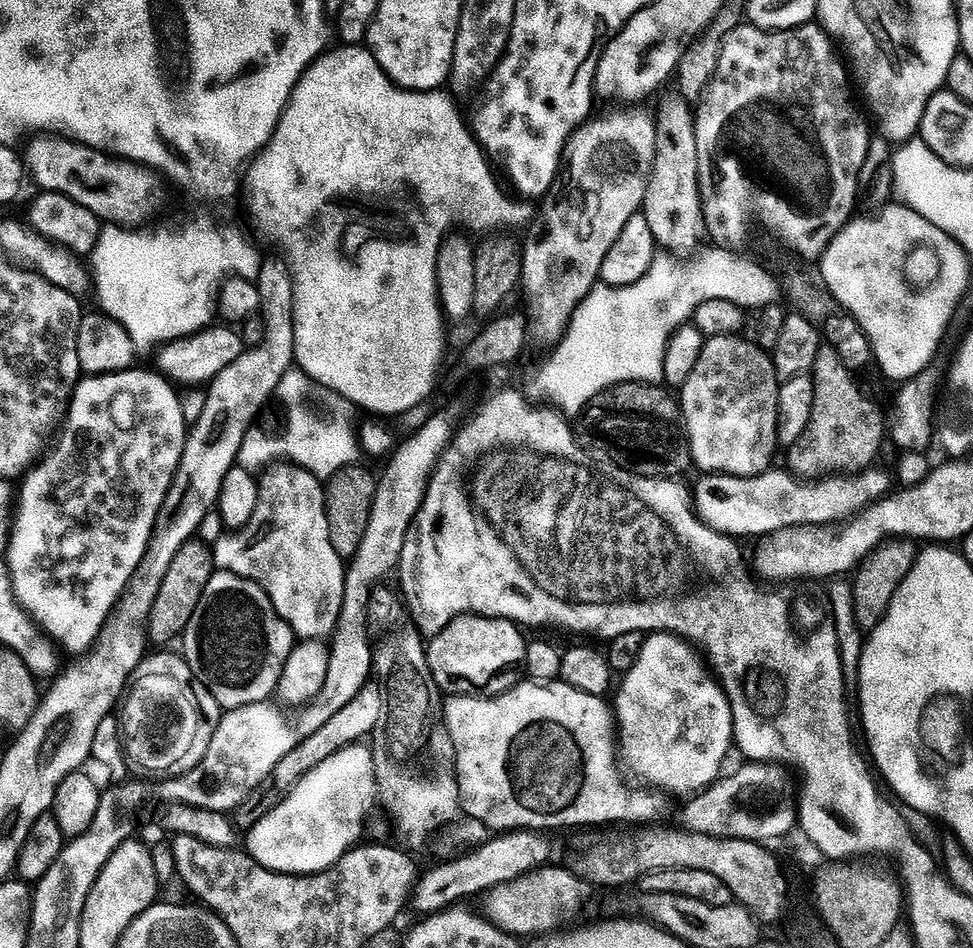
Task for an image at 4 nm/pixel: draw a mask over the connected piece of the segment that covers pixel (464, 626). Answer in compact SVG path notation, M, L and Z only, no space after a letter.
M461 615L449 622L444 630L427 645L429 672L437 689L451 696L474 696L491 698L515 688L525 679L523 669L529 641L524 640L521 629L509 620L498 620L495 616Z

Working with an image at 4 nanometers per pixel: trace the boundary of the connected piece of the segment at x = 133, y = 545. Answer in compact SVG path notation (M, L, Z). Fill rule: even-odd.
M136 371L92 374L81 379L77 384L68 405L62 431L55 441L56 449L54 449L54 444L51 451L47 453L46 459L29 471L23 481L25 482L24 490L21 500L19 497L18 513L14 518L12 545L8 547L6 553L8 570L12 573L12 585L16 590L16 599L20 601L20 605L32 615L33 620L52 637L53 641L59 642L62 646L64 643L65 648L70 652L78 652L74 654L87 653L93 647L108 617L112 615L112 609L124 596L134 570L138 570L144 551L147 550L152 534L156 531L156 520L160 517L160 511L166 502L166 494L170 490L172 479L176 476L184 453L184 441L188 439L190 431L189 425L184 423L180 397L177 391L172 390L173 385L155 371L152 371L153 373Z

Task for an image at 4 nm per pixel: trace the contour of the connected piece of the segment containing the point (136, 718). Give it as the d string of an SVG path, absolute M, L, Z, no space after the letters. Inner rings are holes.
M164 674L141 676L131 685L120 713L121 740L124 741L128 769L133 775L144 776L140 778L160 776L172 768L175 775L183 775L194 769L198 763L197 754L204 748L203 741L200 742L198 712L176 679ZM155 742L164 746L155 749L152 747Z

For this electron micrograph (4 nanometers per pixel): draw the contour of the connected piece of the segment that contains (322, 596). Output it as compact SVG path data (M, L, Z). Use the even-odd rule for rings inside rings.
M273 462L263 469L262 475L259 477L259 492L257 494L257 508L253 512L247 525L242 530L233 531L230 536L224 536L217 544L214 544L214 559L217 569L221 572L233 572L242 578L246 578L250 582L254 582L258 586L262 586L262 590L266 590L266 594L270 598L270 602L274 606L274 610L282 619L292 628L292 633L301 641L319 640L331 637L336 631L336 622L338 614L342 606L342 598L344 597L344 573L346 571L345 557L339 556L334 550L334 546L330 546L330 526L328 525L328 515L324 509L324 497L326 495L325 485L322 480L313 473L308 472L304 468L289 462Z

